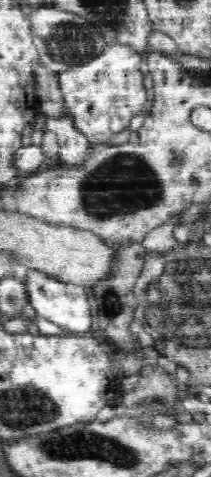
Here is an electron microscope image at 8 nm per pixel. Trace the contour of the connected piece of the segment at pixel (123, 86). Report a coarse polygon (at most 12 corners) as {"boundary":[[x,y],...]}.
{"boundary":[[109,45],[57,73],[62,118],[110,143],[146,102],[144,55]]}

